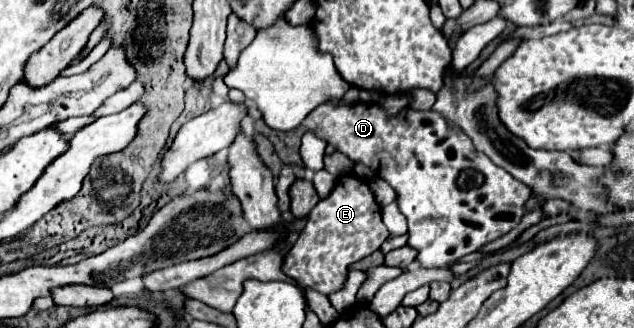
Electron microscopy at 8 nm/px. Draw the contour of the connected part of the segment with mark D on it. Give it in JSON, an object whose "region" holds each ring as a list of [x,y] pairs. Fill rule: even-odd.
{"region":[[[333,99],[311,111],[307,115],[307,125],[349,159],[361,161],[377,171],[377,175],[397,191],[399,209],[409,225],[407,245],[417,251],[415,261],[425,269],[451,267],[461,257],[507,235],[527,213],[525,205],[531,197],[531,189],[505,169],[499,169],[489,157],[483,157],[483,153],[475,153],[471,139],[457,129],[449,129],[439,113],[413,111],[411,115],[409,109],[403,109],[395,119],[387,119],[385,111],[373,103],[367,103],[367,107],[365,103],[339,105],[339,99]]]}

